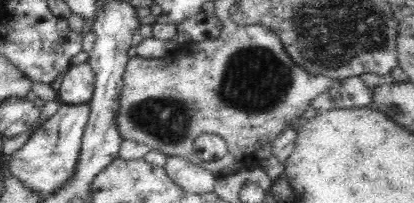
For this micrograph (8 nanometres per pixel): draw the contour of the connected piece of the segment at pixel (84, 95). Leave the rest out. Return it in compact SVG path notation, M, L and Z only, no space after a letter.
M89 62L71 66L64 74L58 97L67 105L90 103L94 91L95 74Z

